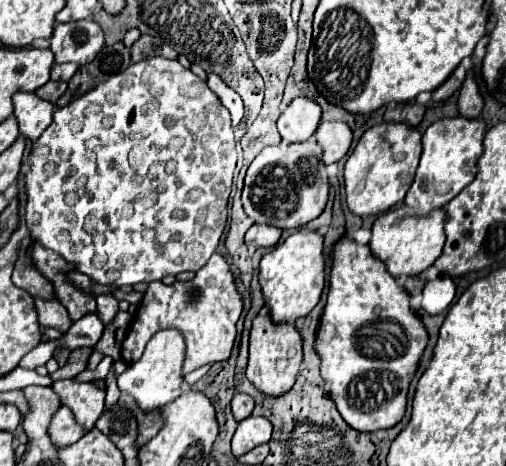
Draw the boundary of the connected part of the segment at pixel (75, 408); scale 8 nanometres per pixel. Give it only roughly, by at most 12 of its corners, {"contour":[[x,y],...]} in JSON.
{"contour":[[58,380],[52,390],[86,432],[104,410],[90,382]]}

